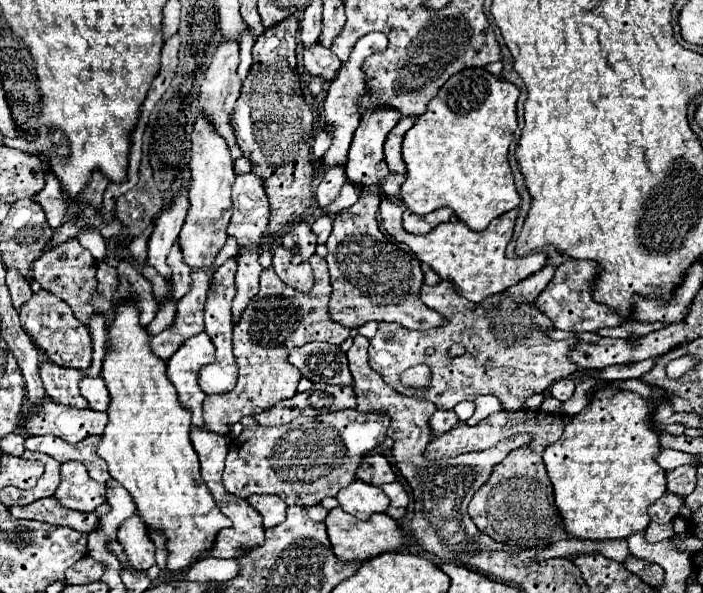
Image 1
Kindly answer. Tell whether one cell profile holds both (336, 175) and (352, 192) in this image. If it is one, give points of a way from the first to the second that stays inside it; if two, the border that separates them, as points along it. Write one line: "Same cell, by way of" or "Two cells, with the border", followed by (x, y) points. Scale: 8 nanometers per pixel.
Two cells, with the border (326, 213), (328, 205), (331, 205), (331, 202), (336, 200), (344, 183), (347, 182)

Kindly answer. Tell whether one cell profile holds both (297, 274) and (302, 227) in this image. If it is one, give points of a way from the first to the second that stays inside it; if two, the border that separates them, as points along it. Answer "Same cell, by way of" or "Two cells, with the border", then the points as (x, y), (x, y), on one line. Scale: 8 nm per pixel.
Two cells, with the border (293, 253), (293, 255), (291, 256), (291, 262), (293, 264), (302, 264), (305, 262), (309, 262)

